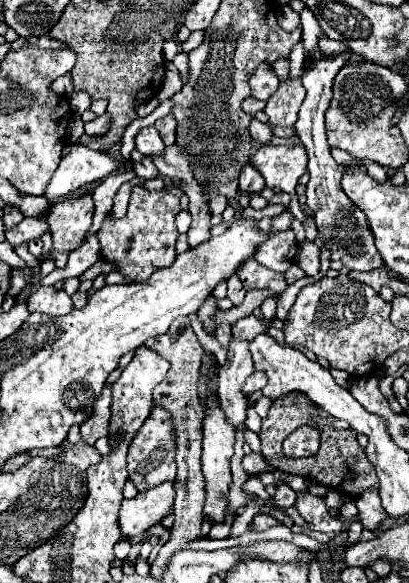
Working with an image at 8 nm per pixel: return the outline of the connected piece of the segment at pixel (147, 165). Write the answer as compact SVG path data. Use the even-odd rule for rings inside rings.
M144 157L140 163L134 163L134 171L136 171L136 175L140 175L144 179L156 179L160 175L158 169L152 165L152 161L148 161L148 157Z

